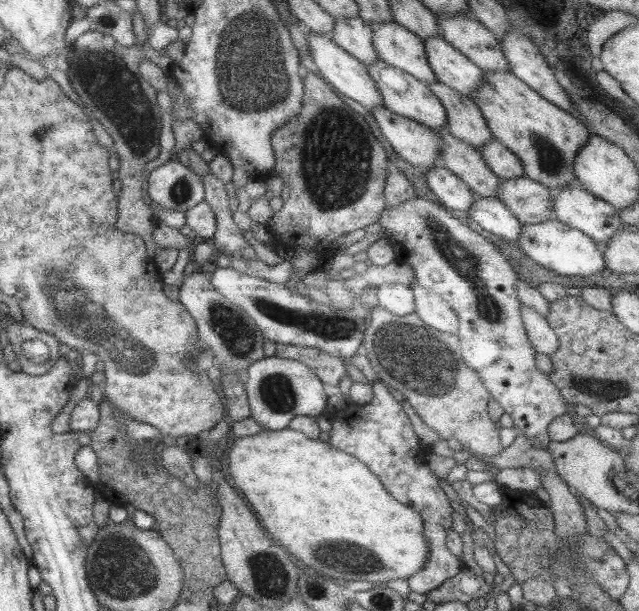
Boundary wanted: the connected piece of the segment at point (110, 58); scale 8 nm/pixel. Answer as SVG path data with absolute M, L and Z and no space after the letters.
M96 32L82 33L72 44L72 53L67 57L70 87L78 99L86 106L88 113L102 125L113 141L112 151L119 157L119 176L121 188L116 196L116 229L139 236L145 244L148 257L153 257L156 243L152 232L156 218L152 215L149 201L142 191L142 169L145 163L155 159L159 152L158 136L160 133L160 115L163 111L156 103L156 91L140 75L139 61L150 60L164 71L175 66L163 51L154 51L146 41L144 44L123 46L112 37Z

